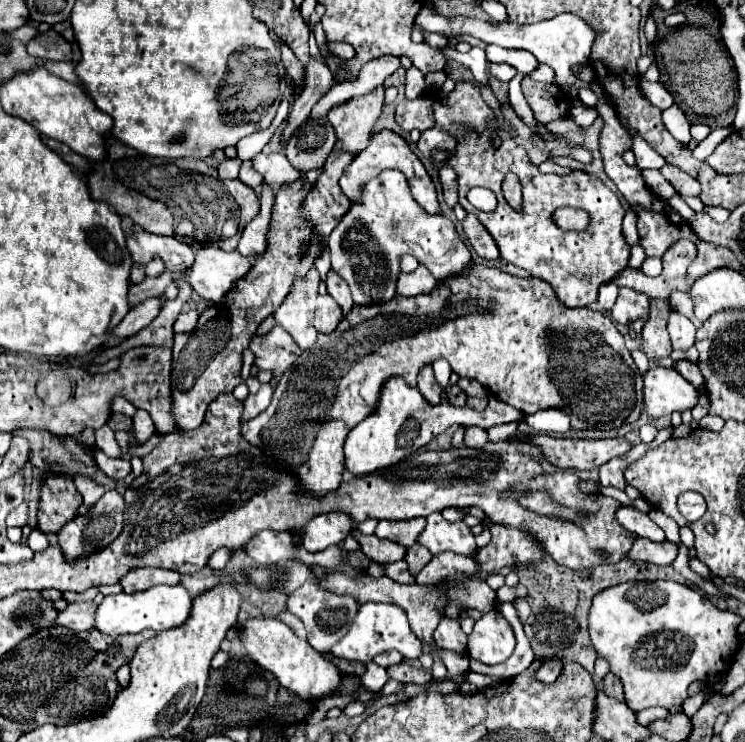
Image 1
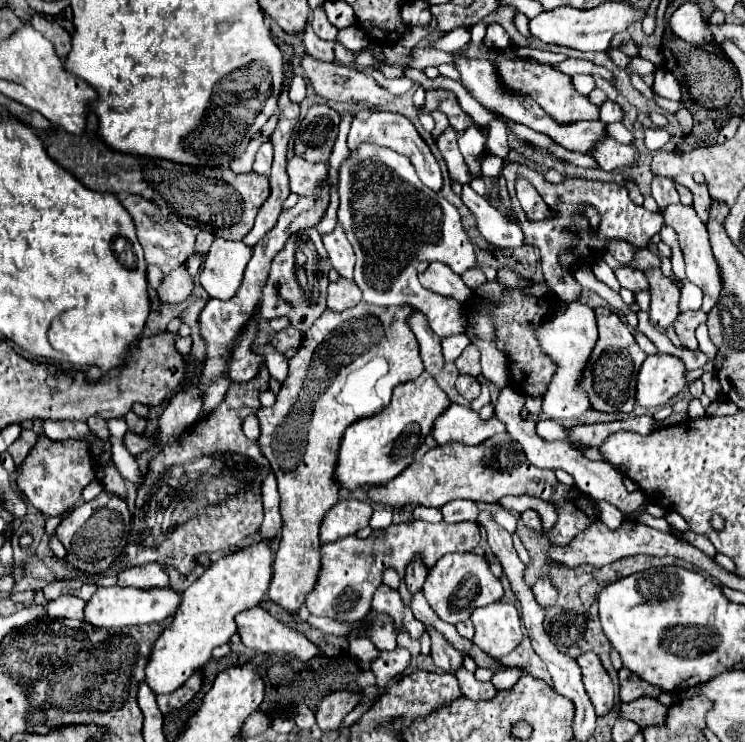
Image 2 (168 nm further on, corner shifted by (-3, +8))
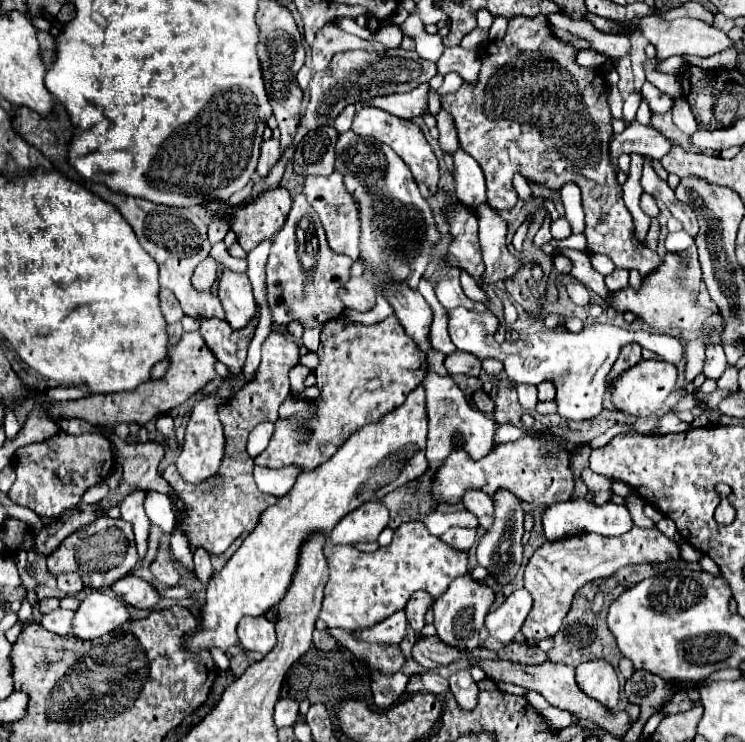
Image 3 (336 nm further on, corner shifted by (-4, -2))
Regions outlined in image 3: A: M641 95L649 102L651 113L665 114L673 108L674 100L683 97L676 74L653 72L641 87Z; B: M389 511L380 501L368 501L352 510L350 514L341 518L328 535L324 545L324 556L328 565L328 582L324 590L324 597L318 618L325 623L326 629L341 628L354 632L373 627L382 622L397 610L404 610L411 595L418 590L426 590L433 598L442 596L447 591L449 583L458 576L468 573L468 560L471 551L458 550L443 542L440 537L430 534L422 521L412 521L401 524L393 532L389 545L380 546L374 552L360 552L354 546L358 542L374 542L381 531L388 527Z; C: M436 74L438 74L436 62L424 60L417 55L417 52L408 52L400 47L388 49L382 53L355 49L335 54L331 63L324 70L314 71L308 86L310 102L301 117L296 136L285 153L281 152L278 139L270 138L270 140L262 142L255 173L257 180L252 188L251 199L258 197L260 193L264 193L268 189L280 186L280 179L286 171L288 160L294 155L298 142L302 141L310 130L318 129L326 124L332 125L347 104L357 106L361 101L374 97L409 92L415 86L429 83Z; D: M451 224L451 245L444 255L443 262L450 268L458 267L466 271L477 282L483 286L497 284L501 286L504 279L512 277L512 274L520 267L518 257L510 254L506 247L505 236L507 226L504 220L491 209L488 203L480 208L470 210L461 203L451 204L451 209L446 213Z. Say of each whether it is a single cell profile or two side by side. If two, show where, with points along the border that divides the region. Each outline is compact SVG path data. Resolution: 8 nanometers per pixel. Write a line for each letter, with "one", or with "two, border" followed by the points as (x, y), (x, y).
A: two, border (647, 81), (654, 84), (673, 101)
B: two, border (328, 539), (334, 544), (353, 545)
C: two, border (282, 153), (268, 173), (263, 178), (257, 180)
D: two, border (474, 211), (477, 217), (478, 244), (484, 264), (481, 281)

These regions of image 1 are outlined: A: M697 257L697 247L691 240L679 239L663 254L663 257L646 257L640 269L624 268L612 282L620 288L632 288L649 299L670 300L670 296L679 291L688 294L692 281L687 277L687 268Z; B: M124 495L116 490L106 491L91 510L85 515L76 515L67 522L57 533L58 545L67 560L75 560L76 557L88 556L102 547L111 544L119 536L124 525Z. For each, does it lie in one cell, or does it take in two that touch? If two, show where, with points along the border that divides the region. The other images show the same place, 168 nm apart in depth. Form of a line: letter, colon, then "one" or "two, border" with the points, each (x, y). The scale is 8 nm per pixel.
A: two, border (661, 257), (661, 268), (657, 275), (648, 276), (640, 268)
B: one

